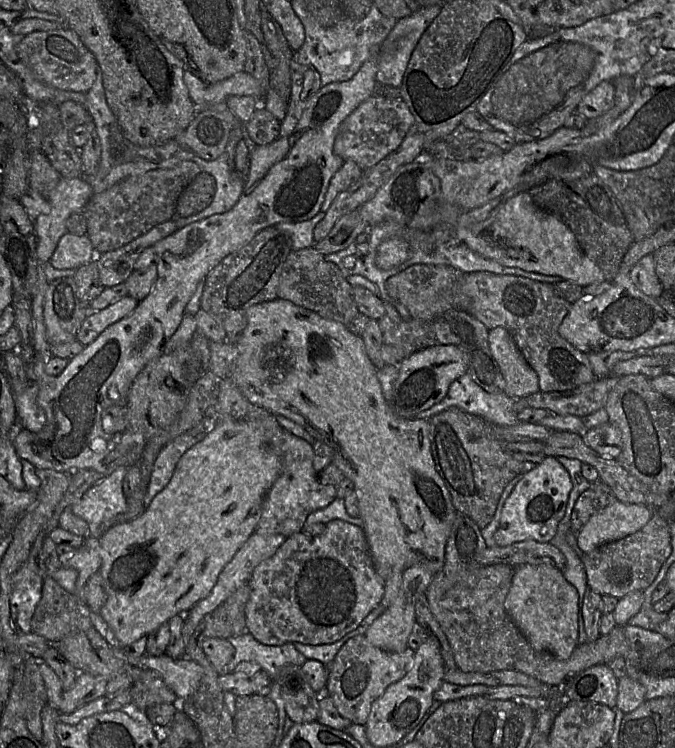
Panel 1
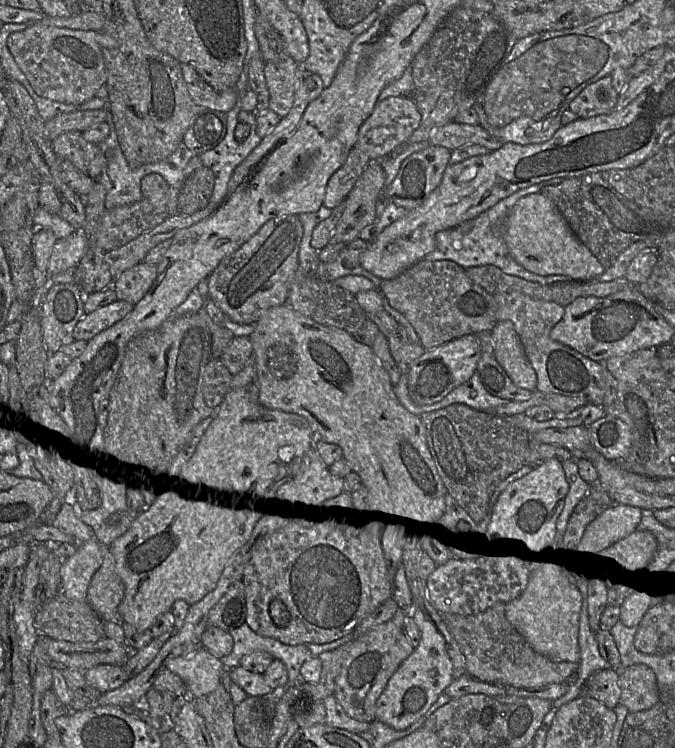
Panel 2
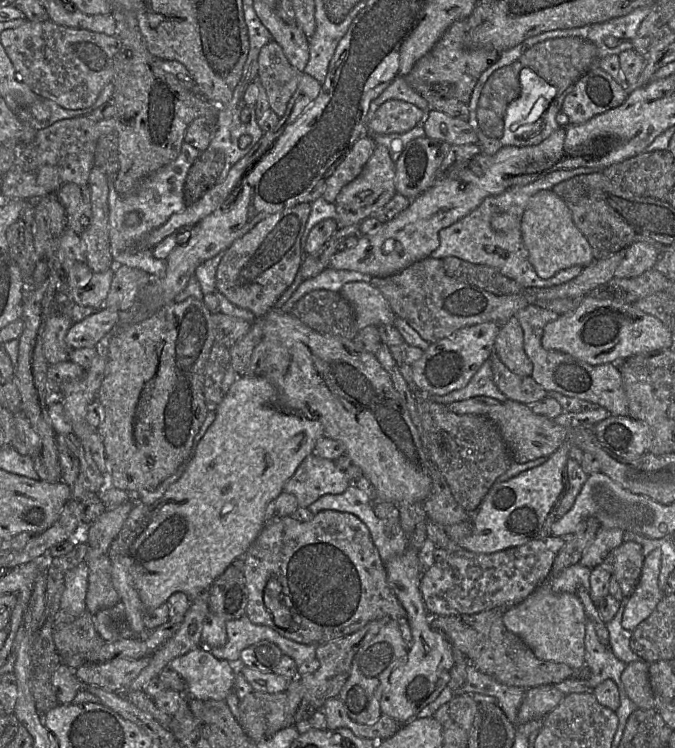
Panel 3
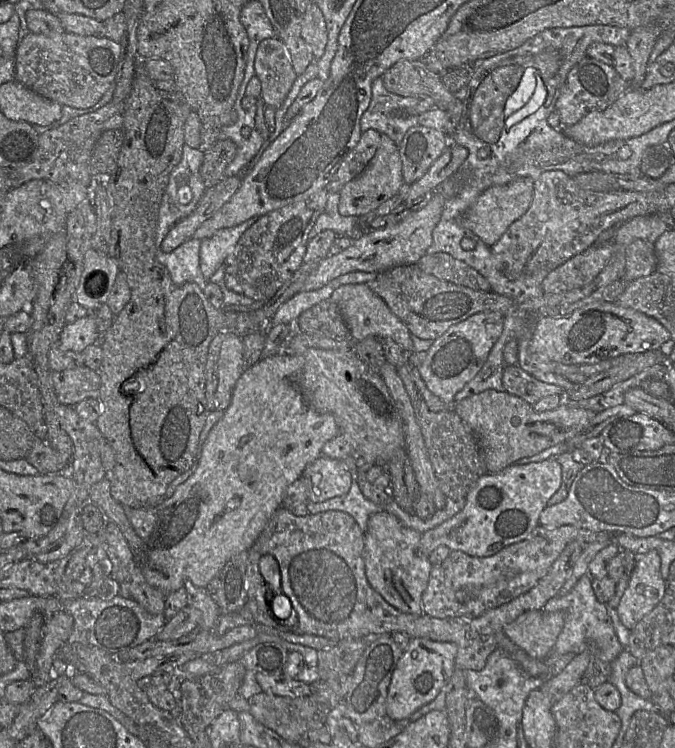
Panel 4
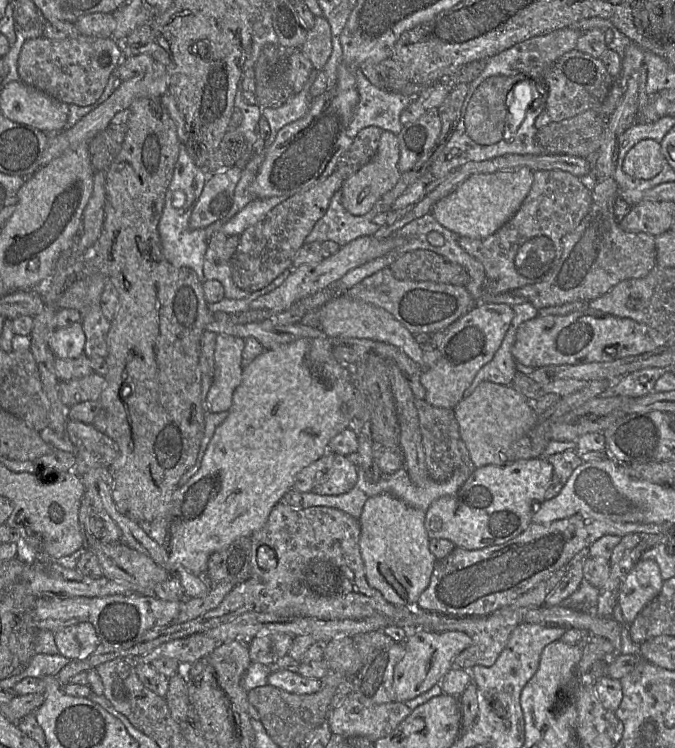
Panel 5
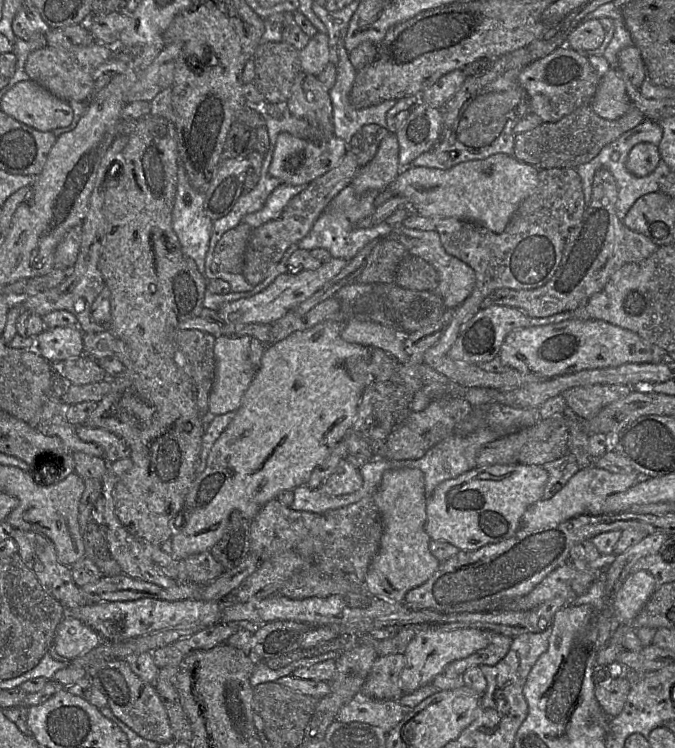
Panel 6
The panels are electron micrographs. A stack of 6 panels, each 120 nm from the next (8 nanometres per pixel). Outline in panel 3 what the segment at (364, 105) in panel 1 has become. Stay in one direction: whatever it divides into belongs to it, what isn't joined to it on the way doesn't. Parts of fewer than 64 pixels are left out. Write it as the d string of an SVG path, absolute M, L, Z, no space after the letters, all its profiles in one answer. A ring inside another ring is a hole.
M388 100L376 110L373 118L368 122L366 134L405 133L422 124L429 111L405 101Z

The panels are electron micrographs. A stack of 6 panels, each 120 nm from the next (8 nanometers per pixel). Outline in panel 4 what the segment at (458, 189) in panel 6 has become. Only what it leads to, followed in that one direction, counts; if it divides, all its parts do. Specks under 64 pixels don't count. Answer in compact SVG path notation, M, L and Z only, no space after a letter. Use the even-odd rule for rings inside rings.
M517 178L505 185L496 185L483 191L461 216L461 224L478 236L484 244L495 244L512 223L523 216L533 199L534 180Z

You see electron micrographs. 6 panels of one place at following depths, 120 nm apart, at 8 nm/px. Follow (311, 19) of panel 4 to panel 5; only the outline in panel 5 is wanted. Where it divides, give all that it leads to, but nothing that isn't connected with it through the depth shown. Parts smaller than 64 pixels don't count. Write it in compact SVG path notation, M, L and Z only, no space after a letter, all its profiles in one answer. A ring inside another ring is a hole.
M315 17L314 26L308 30L302 53L310 60L313 68L322 71L332 52L331 28L325 17Z

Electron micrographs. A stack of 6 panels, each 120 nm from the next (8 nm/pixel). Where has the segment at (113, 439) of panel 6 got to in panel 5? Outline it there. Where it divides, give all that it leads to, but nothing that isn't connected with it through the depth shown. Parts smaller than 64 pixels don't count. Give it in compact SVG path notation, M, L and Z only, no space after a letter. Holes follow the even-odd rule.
M68 419L65 434L75 447L76 465L73 470L79 476L94 468L109 468L120 455L115 441L92 424Z

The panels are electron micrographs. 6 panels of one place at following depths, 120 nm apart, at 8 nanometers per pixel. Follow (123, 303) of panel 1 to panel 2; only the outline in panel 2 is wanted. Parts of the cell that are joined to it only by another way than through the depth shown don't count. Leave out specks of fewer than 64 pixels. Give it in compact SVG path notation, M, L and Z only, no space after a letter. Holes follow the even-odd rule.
M116 300L92 313L85 314L73 329L73 338L88 342L100 332L110 328L126 317L134 306L126 301Z

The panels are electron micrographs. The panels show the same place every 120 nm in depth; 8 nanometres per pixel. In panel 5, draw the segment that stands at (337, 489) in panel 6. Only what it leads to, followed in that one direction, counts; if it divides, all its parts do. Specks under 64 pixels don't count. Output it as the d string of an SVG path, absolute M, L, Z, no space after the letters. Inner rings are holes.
M335 454L322 482L312 492L318 495L345 494L355 486L357 479L357 467L346 456Z

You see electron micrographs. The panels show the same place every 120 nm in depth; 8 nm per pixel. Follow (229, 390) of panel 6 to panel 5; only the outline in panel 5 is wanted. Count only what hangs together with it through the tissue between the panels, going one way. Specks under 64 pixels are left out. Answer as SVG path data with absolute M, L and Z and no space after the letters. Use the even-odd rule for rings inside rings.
M218 334L214 352L214 380L208 391L210 412L228 411L234 390L241 383L244 367L242 352L245 340L227 334Z

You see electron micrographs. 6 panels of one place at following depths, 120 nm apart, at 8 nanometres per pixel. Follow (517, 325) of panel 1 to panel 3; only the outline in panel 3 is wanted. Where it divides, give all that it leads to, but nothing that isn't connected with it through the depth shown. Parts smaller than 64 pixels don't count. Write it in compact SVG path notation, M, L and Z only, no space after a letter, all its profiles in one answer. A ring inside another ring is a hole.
M534 304L519 310L515 315L523 330L525 353L533 364L533 379L547 392L558 392L572 398L589 401L607 409L611 415L628 416L628 400L617 364L591 365L569 354L543 348L541 339L544 327L559 316L556 312Z

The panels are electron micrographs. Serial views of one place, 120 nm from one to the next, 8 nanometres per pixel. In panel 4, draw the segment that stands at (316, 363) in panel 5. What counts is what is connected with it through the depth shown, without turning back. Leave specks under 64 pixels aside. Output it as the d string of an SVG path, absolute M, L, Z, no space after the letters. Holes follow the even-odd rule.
M279 352L267 358L261 358L250 368L244 370L237 380L228 408L223 417L210 430L200 453L198 465L193 474L174 491L173 495L157 506L158 518L153 533L142 546L134 550L135 561L140 566L147 583L165 595L184 587L185 581L191 581L197 587L206 587L209 582L223 569L225 564L236 554L248 551L260 533L267 525L275 510L281 506L287 487L301 477L305 467L322 455L324 444L339 434L338 425L333 415L319 413L311 408L304 400L297 387L297 377L303 367L301 355Z

